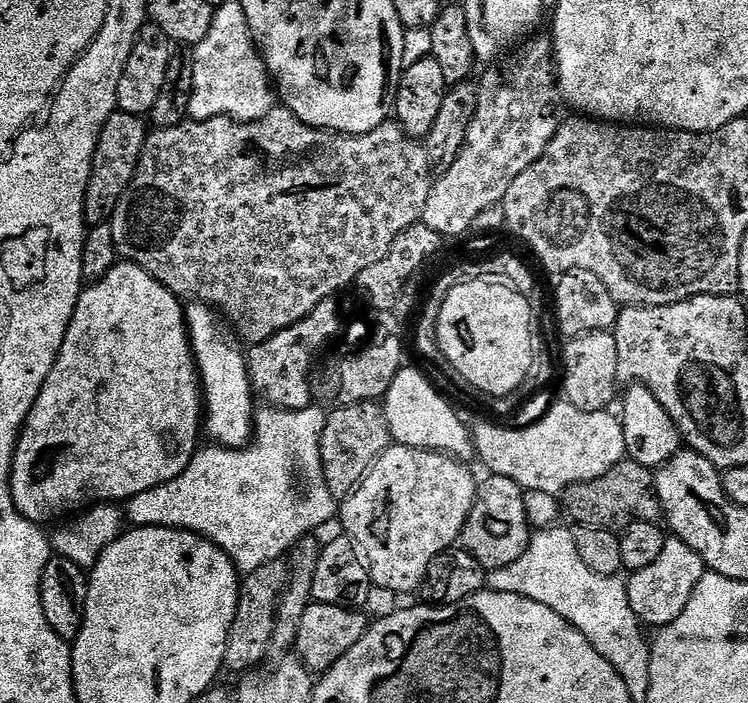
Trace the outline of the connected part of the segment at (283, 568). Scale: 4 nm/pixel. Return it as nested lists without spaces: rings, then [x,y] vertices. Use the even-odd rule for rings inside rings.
[[[283,559],[270,562],[258,570],[247,573],[240,593],[240,606],[232,623],[232,637],[228,639],[227,667],[239,674],[247,673],[255,664],[264,660],[268,648],[273,647],[272,636],[276,632],[276,610],[290,583],[290,568]]]

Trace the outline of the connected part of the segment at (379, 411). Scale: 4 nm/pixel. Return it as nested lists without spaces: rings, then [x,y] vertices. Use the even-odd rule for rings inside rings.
[[[375,399],[364,400],[360,404],[345,403],[344,408],[329,415],[321,441],[324,451],[324,471],[332,495],[337,498],[347,498],[360,487],[373,464],[380,459],[381,454],[393,443],[392,431],[383,407]]]

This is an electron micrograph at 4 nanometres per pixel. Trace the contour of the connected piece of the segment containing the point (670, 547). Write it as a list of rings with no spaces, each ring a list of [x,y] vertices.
[[[682,538],[665,539],[662,554],[642,570],[627,577],[626,587],[632,609],[645,625],[663,626],[674,622],[690,602],[698,582],[704,577],[706,565],[700,553],[694,551]]]

